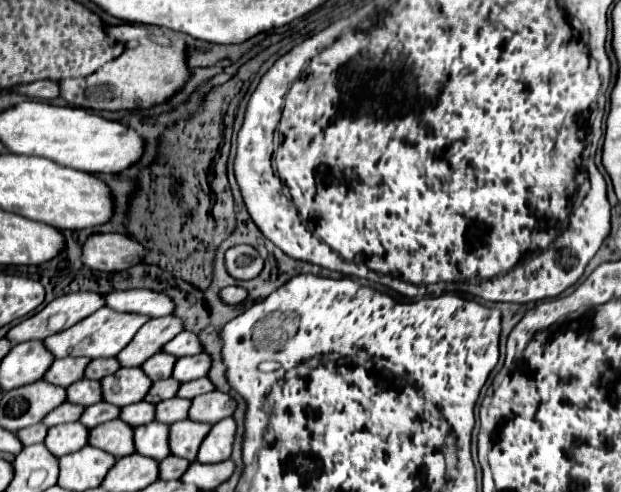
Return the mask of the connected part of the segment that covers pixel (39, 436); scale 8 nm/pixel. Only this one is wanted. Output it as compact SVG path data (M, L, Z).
M38 423L38 425L32 425L32 427L26 427L22 431L18 431L18 437L24 445L34 445L34 443L42 443L48 435L48 427L44 427L44 423Z

